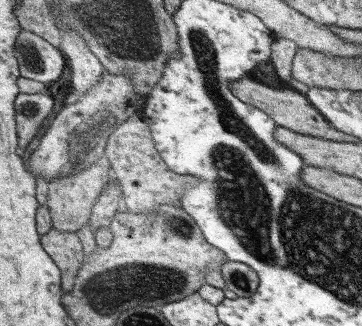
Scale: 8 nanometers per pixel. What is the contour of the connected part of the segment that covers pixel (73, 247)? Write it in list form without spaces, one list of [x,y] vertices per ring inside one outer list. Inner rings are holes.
[[[52,227],[46,235],[42,235],[42,245],[46,245],[50,257],[54,257],[54,261],[64,271],[62,289],[72,291],[74,281],[82,269],[82,263],[86,261],[86,249],[78,233]]]

